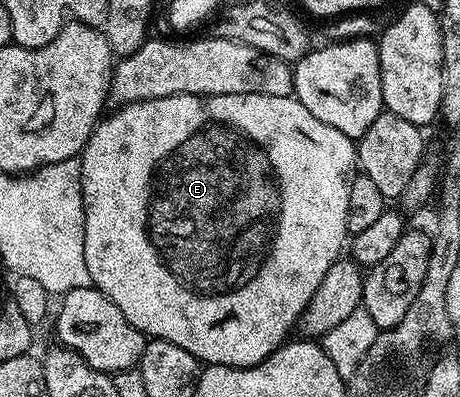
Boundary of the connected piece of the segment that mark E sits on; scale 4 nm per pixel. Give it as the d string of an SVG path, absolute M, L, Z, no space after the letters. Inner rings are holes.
M178 94L177 96L161 96L153 100L144 102L129 102L126 106L118 107L114 112L108 113L96 125L95 131L89 136L89 140L83 146L81 164L81 192L83 193L83 223L85 224L85 264L89 267L89 276L91 285L96 290L109 296L117 308L148 339L154 340L160 338L169 344L177 344L177 348L185 348L194 358L198 358L200 363L210 364L212 366L256 366L266 360L273 351L288 341L290 330L296 329L299 317L305 312L309 300L313 300L313 294L317 288L321 288L321 280L325 280L325 272L336 260L341 257L345 250L345 243L348 241L347 232L347 213L349 212L349 192L351 191L351 179L357 170L357 146L349 136L337 132L337 128L329 128L325 120L317 120L305 104L301 104L298 98L292 96L265 96L264 94L238 94L237 96L213 96L208 94L200 96L198 94Z

